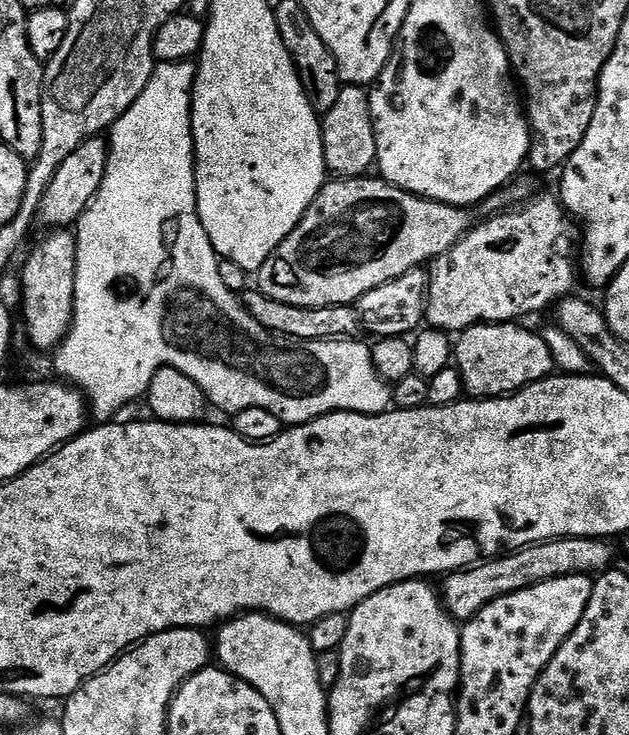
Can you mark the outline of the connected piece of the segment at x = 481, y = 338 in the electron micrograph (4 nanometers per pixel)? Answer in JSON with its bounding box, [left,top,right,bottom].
[454,323,553,398]

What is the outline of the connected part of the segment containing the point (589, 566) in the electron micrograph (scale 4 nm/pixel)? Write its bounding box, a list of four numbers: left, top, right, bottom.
[442,536,612,622]

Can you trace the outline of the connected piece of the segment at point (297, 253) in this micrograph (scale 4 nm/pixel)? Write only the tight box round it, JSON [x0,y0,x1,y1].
[258,178,474,308]

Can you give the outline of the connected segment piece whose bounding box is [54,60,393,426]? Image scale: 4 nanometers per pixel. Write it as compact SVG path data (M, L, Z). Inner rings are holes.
M183 60L181 64L157 63L152 72L150 82L146 82L146 90L138 94L138 98L114 122L107 133L108 161L106 162L106 174L102 178L102 186L92 204L80 215L80 219L74 225L76 233L76 245L78 246L78 258L76 259L76 277L74 278L74 314L72 325L61 342L55 349L56 372L55 375L61 381L67 382L73 388L79 388L84 393L90 412L97 421L108 422L113 419L115 412L123 410L127 404L132 404L136 399L147 393L154 374L160 368L177 368L186 378L190 378L202 389L207 403L212 404L220 412L235 414L242 410L261 408L270 410L280 419L281 425L295 426L297 424L309 424L319 416L325 416L331 412L357 412L367 416L376 416L379 412L389 411L393 407L392 390L385 380L374 370L371 347L365 345L360 338L341 338L330 340L299 340L298 338L284 335L276 335L270 329L262 326L244 308L241 297L230 291L222 282L219 273L220 257L217 256L210 238L200 221L200 215L196 209L196 151L192 141L192 87L196 81L196 64L192 60Z

